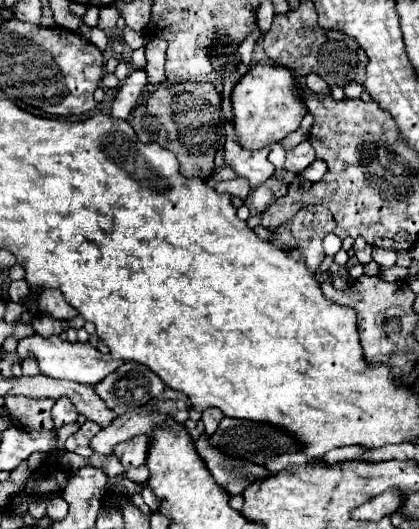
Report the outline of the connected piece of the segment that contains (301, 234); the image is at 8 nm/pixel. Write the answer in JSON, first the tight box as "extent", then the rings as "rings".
{"extent":[284,205,336,271],"rings":[[[308,205],[308,207],[302,207],[284,225],[290,233],[288,239],[284,241],[284,247],[300,249],[308,269],[316,271],[320,261],[324,259],[322,239],[326,237],[326,233],[336,229],[336,221],[332,213],[324,205]]]}

